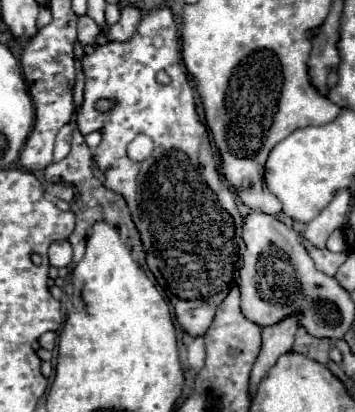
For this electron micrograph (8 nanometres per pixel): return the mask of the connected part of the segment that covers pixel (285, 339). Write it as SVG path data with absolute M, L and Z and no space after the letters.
M286 317L284 321L276 323L272 327L262 327L262 349L252 367L250 395L256 393L256 385L268 373L268 369L278 361L278 357L292 351L294 333L298 327L300 327L298 317Z

